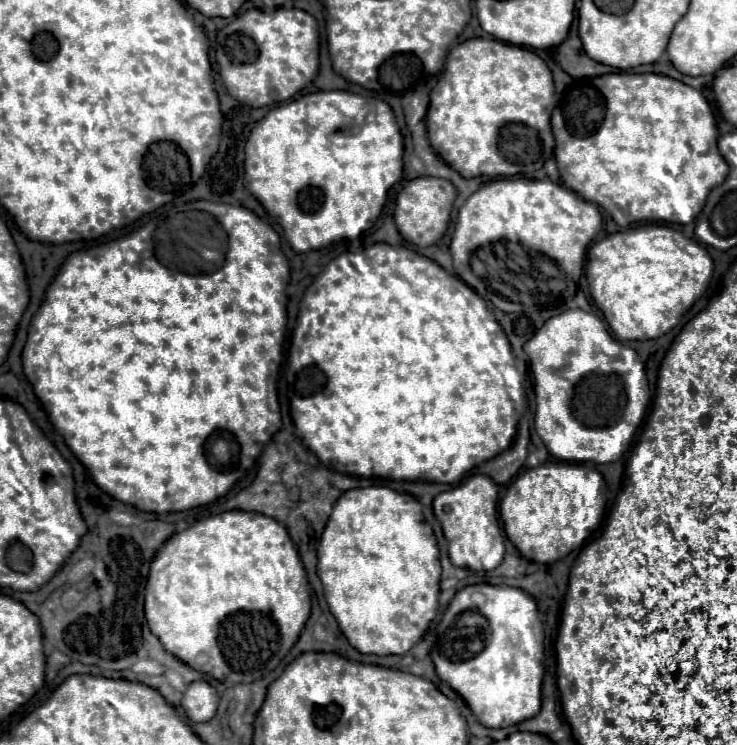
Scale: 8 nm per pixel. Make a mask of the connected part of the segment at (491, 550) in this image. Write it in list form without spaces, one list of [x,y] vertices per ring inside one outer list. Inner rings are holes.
[[[474,474],[448,492],[438,494],[433,511],[448,540],[448,554],[454,566],[470,570],[494,570],[504,558],[504,538],[498,524],[498,486],[484,474]]]

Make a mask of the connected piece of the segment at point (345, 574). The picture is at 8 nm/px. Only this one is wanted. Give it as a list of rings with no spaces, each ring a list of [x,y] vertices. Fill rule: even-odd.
[[[370,486],[370,488],[354,488],[344,492],[338,502],[334,504],[334,510],[328,518],[328,524],[322,532],[320,538],[320,546],[318,546],[318,576],[324,584],[324,594],[326,594],[326,602],[330,606],[330,612],[334,614],[334,618],[338,620],[340,630],[344,632],[344,636],[348,638],[348,642],[360,652],[360,654],[378,654],[378,656],[386,656],[386,654],[406,654],[428,630],[430,622],[434,620],[436,612],[438,612],[438,592],[440,592],[440,558],[438,558],[438,542],[434,536],[432,526],[424,520],[422,516],[422,504],[412,496],[412,494],[400,494],[388,486]]]

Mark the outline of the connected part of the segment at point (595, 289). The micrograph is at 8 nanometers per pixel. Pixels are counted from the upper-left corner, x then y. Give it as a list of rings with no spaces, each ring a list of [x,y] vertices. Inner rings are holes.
[[[646,224],[610,234],[596,242],[588,252],[586,278],[596,306],[602,310],[618,340],[652,340],[672,330],[680,322],[682,314],[702,296],[712,278],[712,268],[714,264],[710,254],[694,240],[666,225]]]

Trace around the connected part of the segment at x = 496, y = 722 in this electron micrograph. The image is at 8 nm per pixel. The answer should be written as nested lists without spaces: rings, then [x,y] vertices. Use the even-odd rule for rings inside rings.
[[[478,584],[478,586],[466,586],[456,592],[452,598],[448,610],[444,614],[453,614],[453,622],[462,612],[472,611],[482,614],[490,624],[490,638],[484,644],[484,648],[478,654],[472,654],[470,658],[448,658],[442,650],[432,650],[432,660],[436,666],[436,674],[442,682],[450,684],[466,704],[470,706],[472,714],[480,720],[480,724],[488,728],[508,728],[514,724],[520,724],[528,718],[534,718],[541,708],[541,688],[544,676],[543,641],[544,630],[539,610],[534,598],[526,594],[520,588],[512,586],[490,586],[490,584]]]

